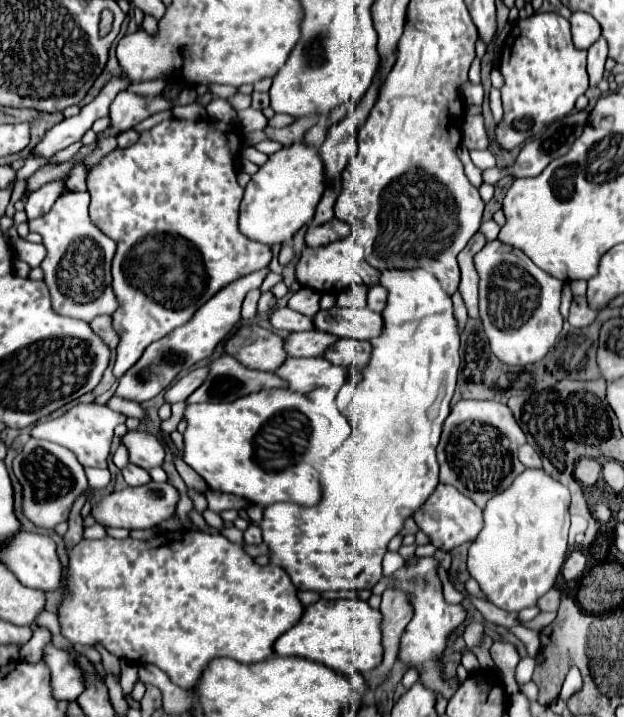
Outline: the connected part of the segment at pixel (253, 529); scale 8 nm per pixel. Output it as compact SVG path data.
M249 525L247 527L247 531L243 533L243 539L245 539L245 543L249 543L249 545L259 545L261 543L261 529L259 529L259 525Z

